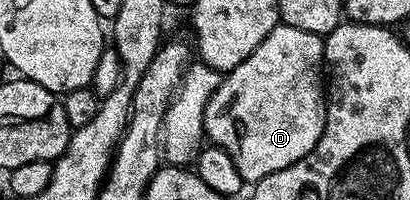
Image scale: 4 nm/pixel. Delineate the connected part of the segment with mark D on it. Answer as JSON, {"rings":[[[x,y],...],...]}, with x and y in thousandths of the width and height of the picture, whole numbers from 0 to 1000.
{"rings":[[[676,125],[666,160],[573,350],[539,395],[534,440],[505,500],[500,685],[544,750],[576,820],[593,915],[632,910],[663,860],[683,860],[722,820],[780,700],[795,635],[798,475],[790,465],[788,175],[732,160],[732,140]]]}

